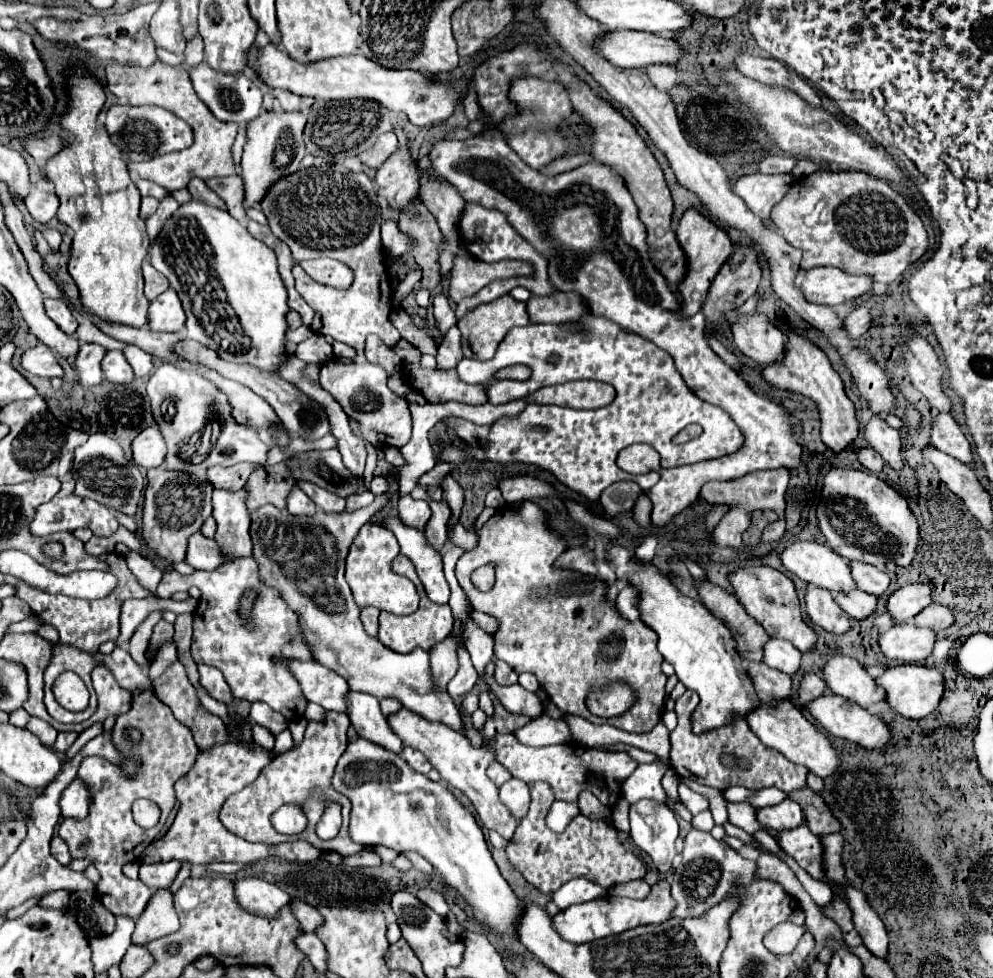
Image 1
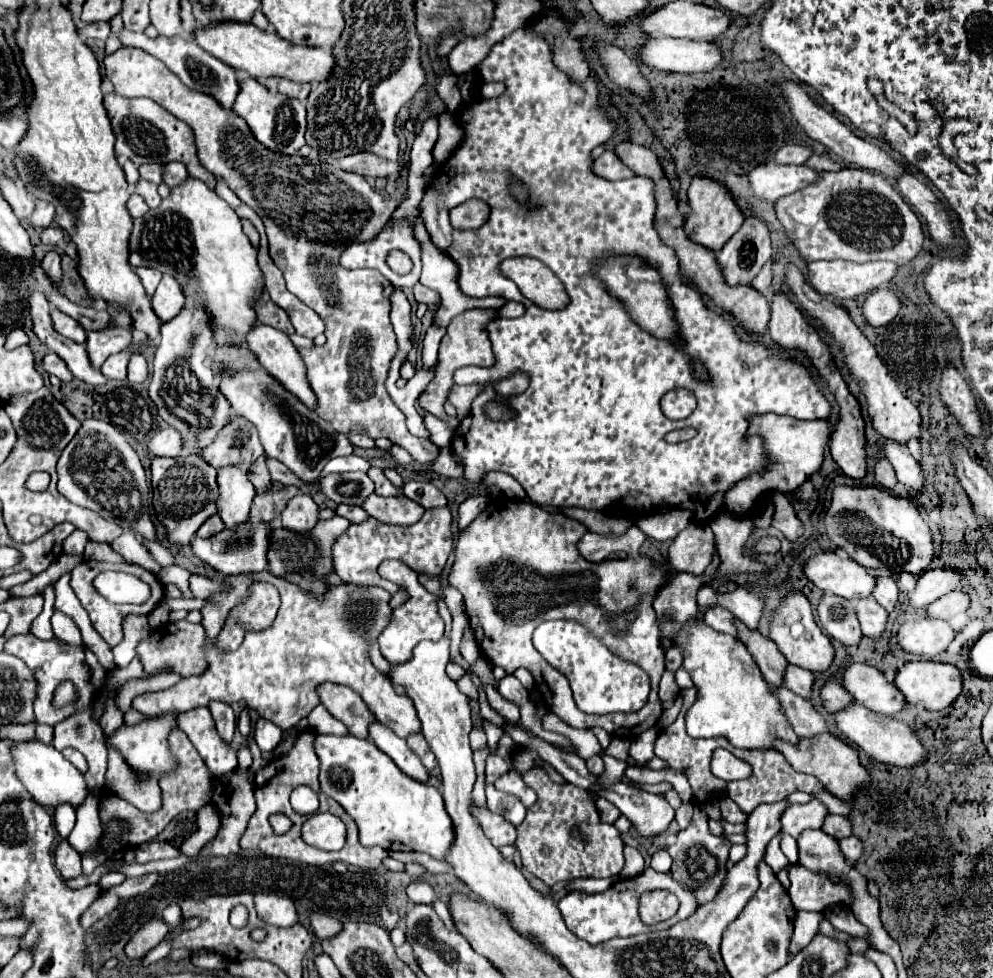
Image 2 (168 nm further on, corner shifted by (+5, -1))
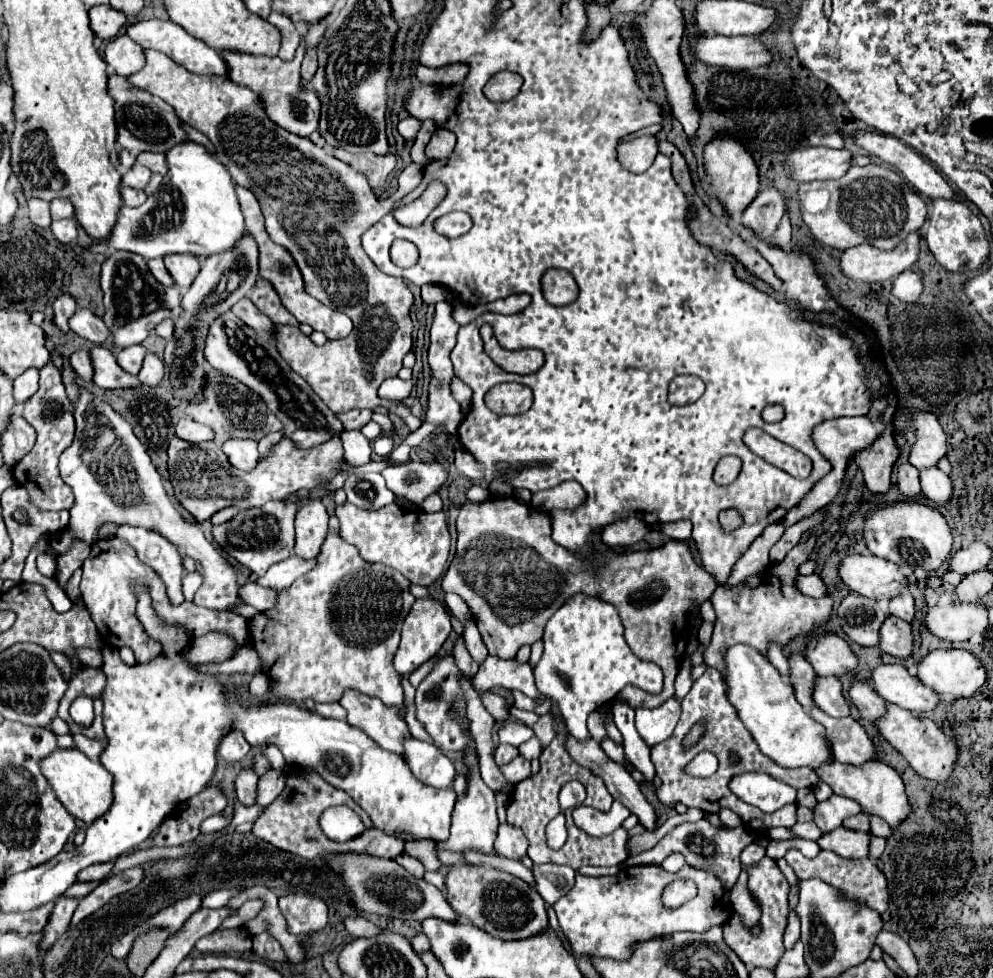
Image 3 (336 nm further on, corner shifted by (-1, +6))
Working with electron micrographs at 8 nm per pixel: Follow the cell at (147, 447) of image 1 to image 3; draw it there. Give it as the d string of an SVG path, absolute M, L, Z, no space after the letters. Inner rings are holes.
M190 417L180 419L180 423L176 425L176 435L188 443L202 443L202 441L212 441L214 433L212 429L208 429L206 425L200 425L196 421L192 421Z

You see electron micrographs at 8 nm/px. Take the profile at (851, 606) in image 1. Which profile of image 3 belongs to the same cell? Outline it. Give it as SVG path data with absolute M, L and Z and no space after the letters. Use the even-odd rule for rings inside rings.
M890 615L880 629L880 649L892 657L908 659L914 651L914 635L910 623Z

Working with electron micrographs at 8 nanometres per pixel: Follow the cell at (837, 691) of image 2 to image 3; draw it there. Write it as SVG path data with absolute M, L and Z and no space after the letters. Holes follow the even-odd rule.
M856 681L850 689L850 699L852 703L858 707L860 715L868 721L878 721L880 717L884 717L884 709L886 709L886 701L880 699L878 693L874 693L874 689L868 683L860 683Z

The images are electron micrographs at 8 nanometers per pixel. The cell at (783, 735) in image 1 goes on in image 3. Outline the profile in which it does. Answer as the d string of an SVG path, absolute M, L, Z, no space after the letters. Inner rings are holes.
M832 761L832 763L826 763L824 767L820 767L816 773L824 783L828 783L832 787L832 791L836 795L858 801L864 807L864 811L868 811L870 815L882 817L890 827L900 825L900 821L904 821L904 817L908 817L908 813L912 809L900 775L882 761L868 761L866 765L860 765L860 767Z

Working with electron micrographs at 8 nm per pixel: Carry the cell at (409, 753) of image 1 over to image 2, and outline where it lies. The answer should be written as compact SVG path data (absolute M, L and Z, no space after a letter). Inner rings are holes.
M412 734L412 736L408 738L408 746L412 748L412 752L414 752L422 762L426 760L426 766L428 766L430 770L436 768L436 760L434 760L434 756L432 756L432 752L430 752L430 746L428 746L428 742L424 740L422 734Z

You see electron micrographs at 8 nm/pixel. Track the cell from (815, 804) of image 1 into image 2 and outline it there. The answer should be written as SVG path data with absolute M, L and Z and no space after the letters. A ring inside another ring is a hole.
M828 814L824 824L822 824L822 830L826 834L830 834L832 838L846 838L850 836L850 820L844 818L844 816L838 816L838 814Z

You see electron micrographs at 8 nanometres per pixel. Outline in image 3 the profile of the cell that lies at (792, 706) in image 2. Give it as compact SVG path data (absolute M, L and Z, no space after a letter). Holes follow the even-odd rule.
M812 707L810 715L812 719L826 727L826 737L830 741L836 761L848 765L864 765L876 759L872 739L866 735L866 729L858 721L854 721L852 717L846 719L828 717L818 707Z

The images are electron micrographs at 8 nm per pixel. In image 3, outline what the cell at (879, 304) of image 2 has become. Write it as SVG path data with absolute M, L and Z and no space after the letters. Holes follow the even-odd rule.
M908 269L904 273L898 275L898 279L894 281L894 287L892 287L892 293L900 299L900 301L916 301L922 293L924 285L922 285L922 277L914 271L914 269Z

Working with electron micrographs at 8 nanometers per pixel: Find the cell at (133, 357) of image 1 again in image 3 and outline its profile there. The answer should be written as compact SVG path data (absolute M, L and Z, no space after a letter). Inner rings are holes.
M148 353L146 359L144 359L144 365L138 373L138 379L144 383L144 385L150 385L150 387L158 387L160 381L164 377L164 363L162 359L158 359L156 355Z

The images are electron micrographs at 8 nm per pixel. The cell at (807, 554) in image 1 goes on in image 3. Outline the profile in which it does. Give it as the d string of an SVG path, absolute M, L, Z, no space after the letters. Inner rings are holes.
M850 555L840 565L840 579L858 595L892 599L908 591L908 579L892 561L874 555Z

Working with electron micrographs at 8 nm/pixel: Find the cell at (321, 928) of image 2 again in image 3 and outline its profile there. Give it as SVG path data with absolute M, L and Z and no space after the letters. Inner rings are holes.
M358 915L358 917L348 917L346 919L346 931L352 937L376 937L376 933L380 933L382 929L378 925L374 925L372 921L368 921L366 917Z

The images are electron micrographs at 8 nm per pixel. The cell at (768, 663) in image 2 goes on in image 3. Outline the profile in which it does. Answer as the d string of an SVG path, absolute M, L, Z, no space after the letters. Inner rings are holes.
M792 655L788 659L790 663L790 683L796 689L796 699L804 709L814 707L812 701L812 685L816 679L816 673L812 669L812 665L802 657L802 655Z

